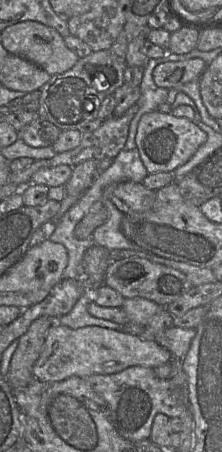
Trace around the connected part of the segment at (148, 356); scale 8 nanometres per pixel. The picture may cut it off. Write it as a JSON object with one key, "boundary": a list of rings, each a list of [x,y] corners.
{"boundary":[[[54,321],[46,333],[45,343],[34,364],[34,377],[50,384],[71,376],[87,378],[91,375],[110,375],[129,367],[143,366],[155,369],[171,361],[171,353],[151,338],[124,333],[99,326],[71,329]]]}

